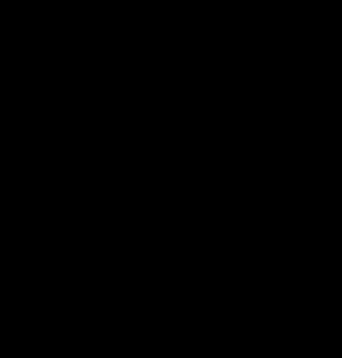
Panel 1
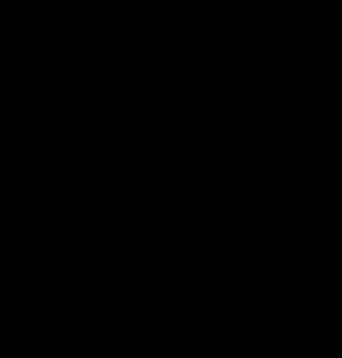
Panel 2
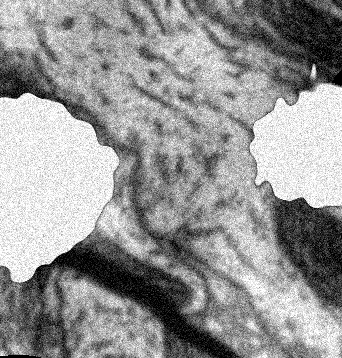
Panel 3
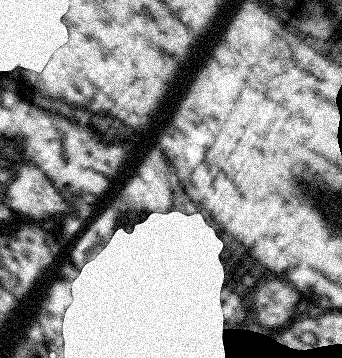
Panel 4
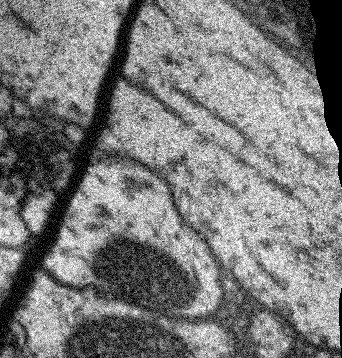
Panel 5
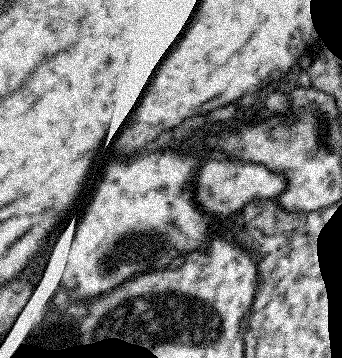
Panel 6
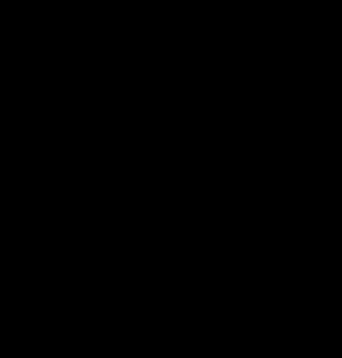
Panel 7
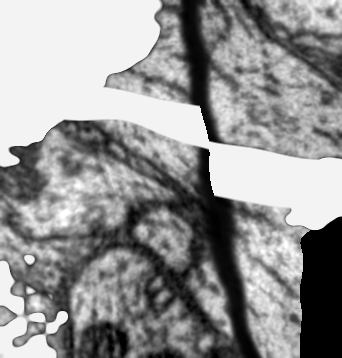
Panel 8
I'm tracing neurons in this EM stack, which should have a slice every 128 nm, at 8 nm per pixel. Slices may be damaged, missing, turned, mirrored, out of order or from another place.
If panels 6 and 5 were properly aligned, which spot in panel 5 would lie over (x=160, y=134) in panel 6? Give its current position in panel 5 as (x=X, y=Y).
(x=108, y=162)

